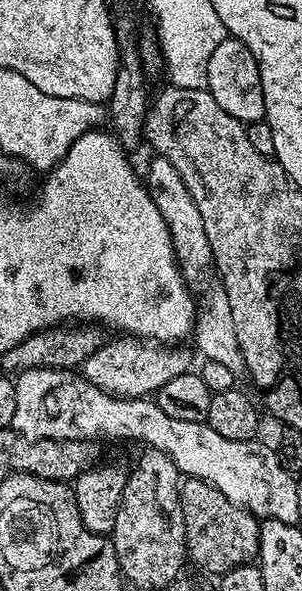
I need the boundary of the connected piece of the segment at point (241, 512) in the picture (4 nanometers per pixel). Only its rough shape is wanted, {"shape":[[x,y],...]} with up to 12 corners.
{"shape":[[210,483],[180,486],[186,553],[215,575],[260,555],[260,521]]}

